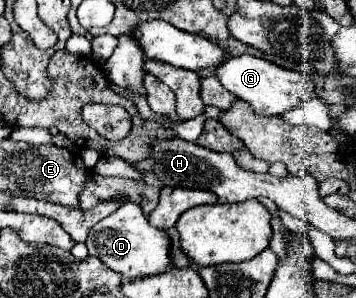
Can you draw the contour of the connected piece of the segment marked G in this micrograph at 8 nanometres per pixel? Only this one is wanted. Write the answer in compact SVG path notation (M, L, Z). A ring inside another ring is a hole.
M250 54L242 56L232 56L226 58L216 70L214 76L220 80L220 84L236 94L240 100L246 100L256 108L258 114L270 114L270 116L280 116L284 110L290 110L292 106L308 100L314 94L314 84L304 72L296 70L286 70L280 68L264 58L256 58Z

